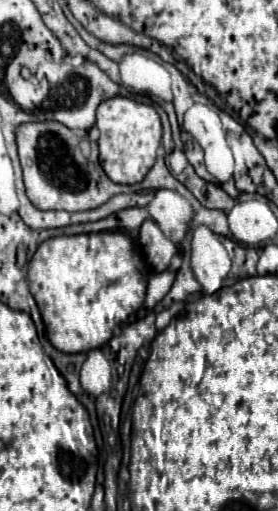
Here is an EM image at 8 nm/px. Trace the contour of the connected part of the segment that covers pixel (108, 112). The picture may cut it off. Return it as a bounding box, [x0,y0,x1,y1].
[97,97,163,185]

